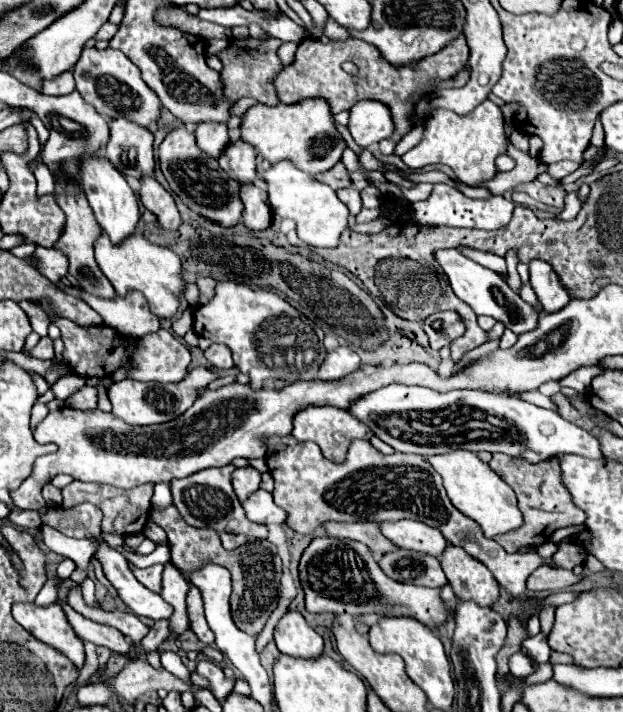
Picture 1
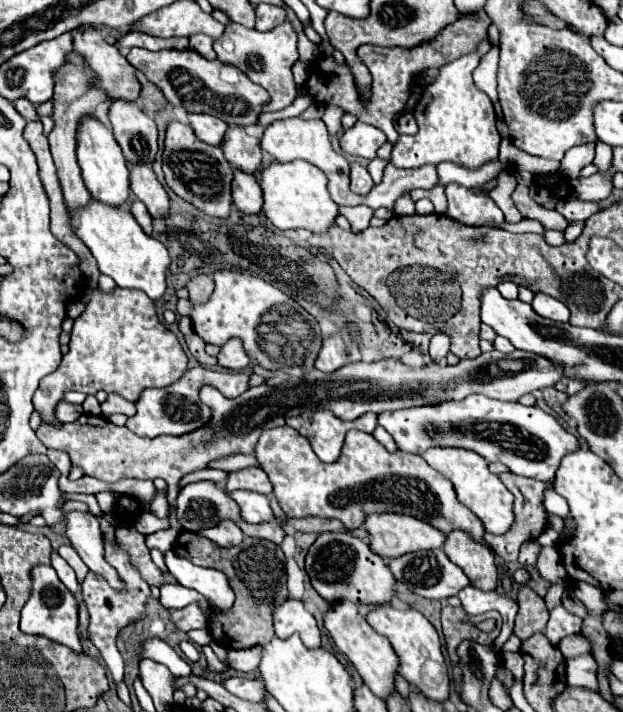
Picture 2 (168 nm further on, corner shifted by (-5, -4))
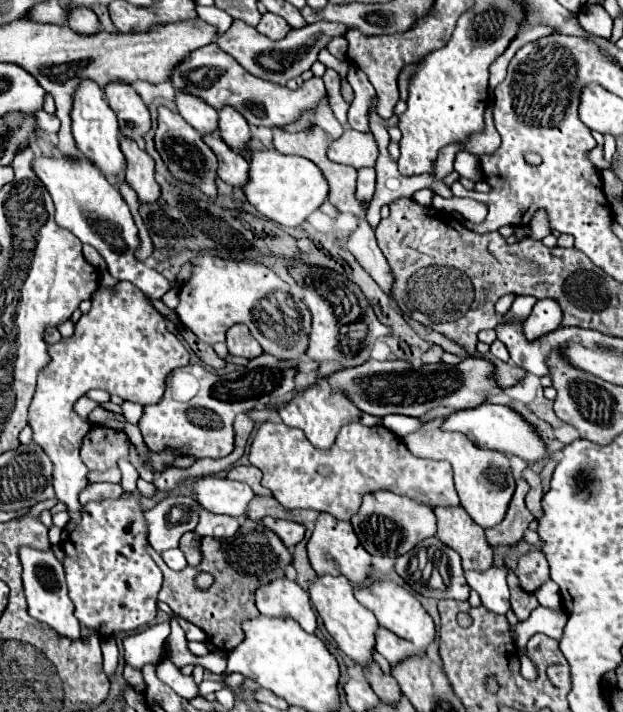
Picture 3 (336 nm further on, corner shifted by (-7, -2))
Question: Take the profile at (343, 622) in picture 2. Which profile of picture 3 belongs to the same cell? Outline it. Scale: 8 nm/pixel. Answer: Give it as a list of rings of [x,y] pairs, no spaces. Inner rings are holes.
[[[323,576],[323,578],[317,578],[315,584],[311,584],[309,596],[311,596],[311,602],[317,608],[319,616],[323,618],[327,632],[337,642],[337,646],[357,664],[369,666],[369,662],[373,662],[375,632],[379,628],[379,622],[373,618],[373,614],[367,608],[363,608],[357,602],[351,582],[343,576]]]

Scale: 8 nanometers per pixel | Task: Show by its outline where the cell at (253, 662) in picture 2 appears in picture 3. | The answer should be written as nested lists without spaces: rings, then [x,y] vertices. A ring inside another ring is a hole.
[[[209,652],[207,656],[201,658],[201,666],[215,672],[215,674],[223,674],[227,668],[227,654],[225,652]]]

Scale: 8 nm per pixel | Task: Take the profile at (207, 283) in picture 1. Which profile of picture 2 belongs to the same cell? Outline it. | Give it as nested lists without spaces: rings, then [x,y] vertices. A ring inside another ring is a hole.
[[[199,274],[195,278],[191,278],[185,286],[189,290],[189,300],[195,302],[195,304],[203,304],[209,300],[211,292],[213,292],[213,280],[211,276],[205,276],[205,274]]]

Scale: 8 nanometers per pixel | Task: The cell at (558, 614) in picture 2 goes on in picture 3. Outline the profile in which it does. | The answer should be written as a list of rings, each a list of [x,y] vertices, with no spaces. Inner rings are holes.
[[[545,582],[539,590],[535,590],[535,596],[541,606],[551,608],[551,610],[561,610],[561,596],[559,596],[559,586],[555,582]]]

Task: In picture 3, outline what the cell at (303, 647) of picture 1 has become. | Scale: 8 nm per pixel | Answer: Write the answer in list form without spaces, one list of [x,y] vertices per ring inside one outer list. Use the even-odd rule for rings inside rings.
[[[279,578],[267,586],[261,586],[257,590],[257,608],[265,616],[291,616],[309,634],[317,630],[317,618],[309,594],[297,582],[287,578]]]

